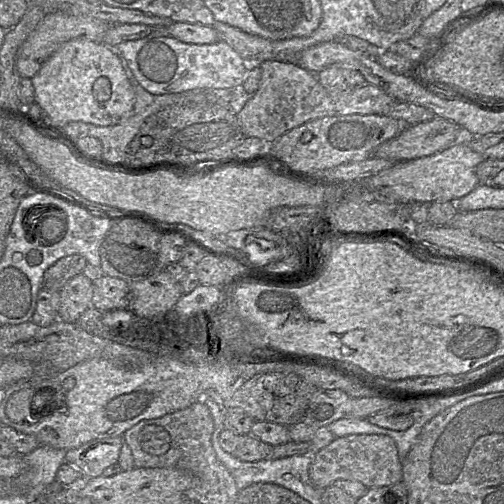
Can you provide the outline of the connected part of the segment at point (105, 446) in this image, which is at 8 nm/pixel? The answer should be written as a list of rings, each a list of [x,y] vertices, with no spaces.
[[[123,437],[104,438],[90,441],[79,448],[67,450],[65,453],[65,462],[78,469],[83,478],[97,478],[103,474],[103,471],[106,468],[118,462],[123,442]]]

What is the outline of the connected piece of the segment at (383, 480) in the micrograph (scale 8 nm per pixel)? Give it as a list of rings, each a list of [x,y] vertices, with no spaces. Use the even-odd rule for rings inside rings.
[[[351,434],[336,437],[313,455],[309,478],[319,490],[324,490],[336,480],[358,481],[367,488],[390,486],[402,480],[402,460],[398,456],[394,440],[389,436]]]

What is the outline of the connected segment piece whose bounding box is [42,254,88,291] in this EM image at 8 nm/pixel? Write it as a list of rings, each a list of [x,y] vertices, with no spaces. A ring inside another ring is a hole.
[[[79,254],[59,259],[45,271],[42,289],[60,291],[70,279],[81,274],[87,264],[87,260]]]

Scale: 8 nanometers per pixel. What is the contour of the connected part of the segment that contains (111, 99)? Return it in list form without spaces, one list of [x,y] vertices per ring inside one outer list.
[[[85,38],[72,39],[60,45],[31,78],[31,82],[34,87],[34,102],[43,110],[46,120],[62,127],[76,121],[97,126],[116,125],[129,116],[135,103],[135,93],[123,59],[104,43]]]

